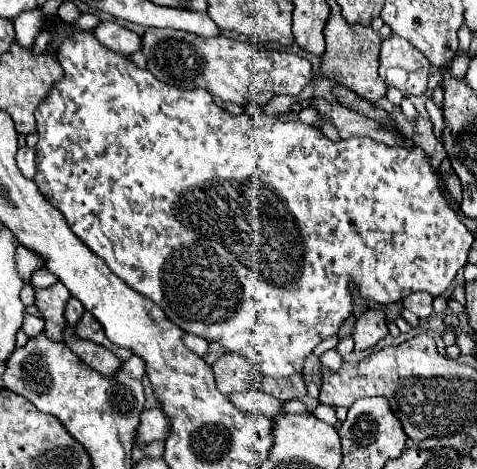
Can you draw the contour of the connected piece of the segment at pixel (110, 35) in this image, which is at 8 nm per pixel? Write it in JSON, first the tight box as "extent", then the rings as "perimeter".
{"extent":[95,22,143,56],"perimeter":[[[101,22],[95,28],[95,38],[109,50],[125,54],[125,56],[135,54],[143,46],[141,34],[127,30],[123,26],[119,26],[117,22]]]}

